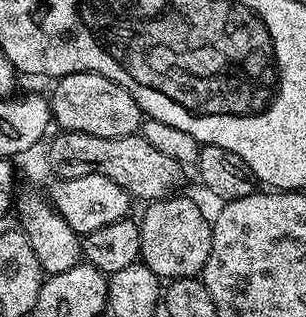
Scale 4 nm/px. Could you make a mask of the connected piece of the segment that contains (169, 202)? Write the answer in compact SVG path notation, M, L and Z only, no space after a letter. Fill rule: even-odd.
M180 195L158 199L149 203L144 208L146 210L142 218L139 217L138 220L141 232L141 252L139 257L160 280L197 277L211 252L212 224L209 217L206 218L201 208L194 201Z

